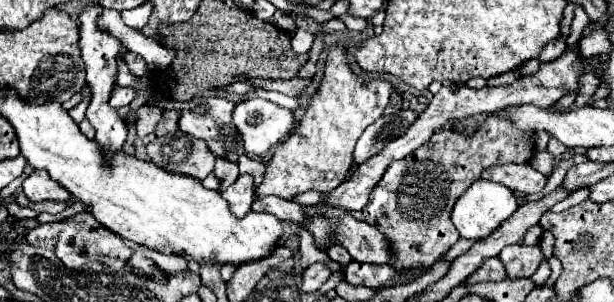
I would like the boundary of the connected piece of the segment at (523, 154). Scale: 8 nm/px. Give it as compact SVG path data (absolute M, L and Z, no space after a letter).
M492 114L484 120L484 124L474 134L468 134L468 136L462 132L456 132L456 130L434 132L434 136L426 144L416 148L410 156L390 164L390 168L386 168L382 180L372 188L370 200L366 204L366 210L362 210L362 214L364 214L364 220L368 224L376 226L390 242L390 262L388 264L400 274L396 284L406 282L408 276L420 274L422 270L430 268L438 258L442 258L452 248L452 244L458 242L460 234L450 220L450 212L452 212L452 206L456 204L456 200L460 198L460 194L464 194L466 188L470 188L476 180L480 180L480 176L486 168L492 168L498 164L508 164L508 162L528 162L536 148L536 144L532 144L532 136L534 134L530 130L518 130L514 122L506 120L504 116Z

